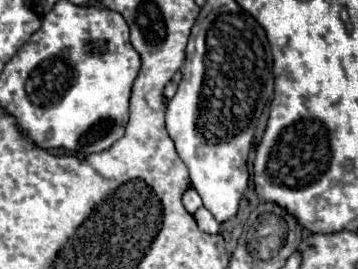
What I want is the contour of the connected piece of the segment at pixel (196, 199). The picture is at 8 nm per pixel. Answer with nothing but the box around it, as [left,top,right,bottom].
[183,187,201,215]

